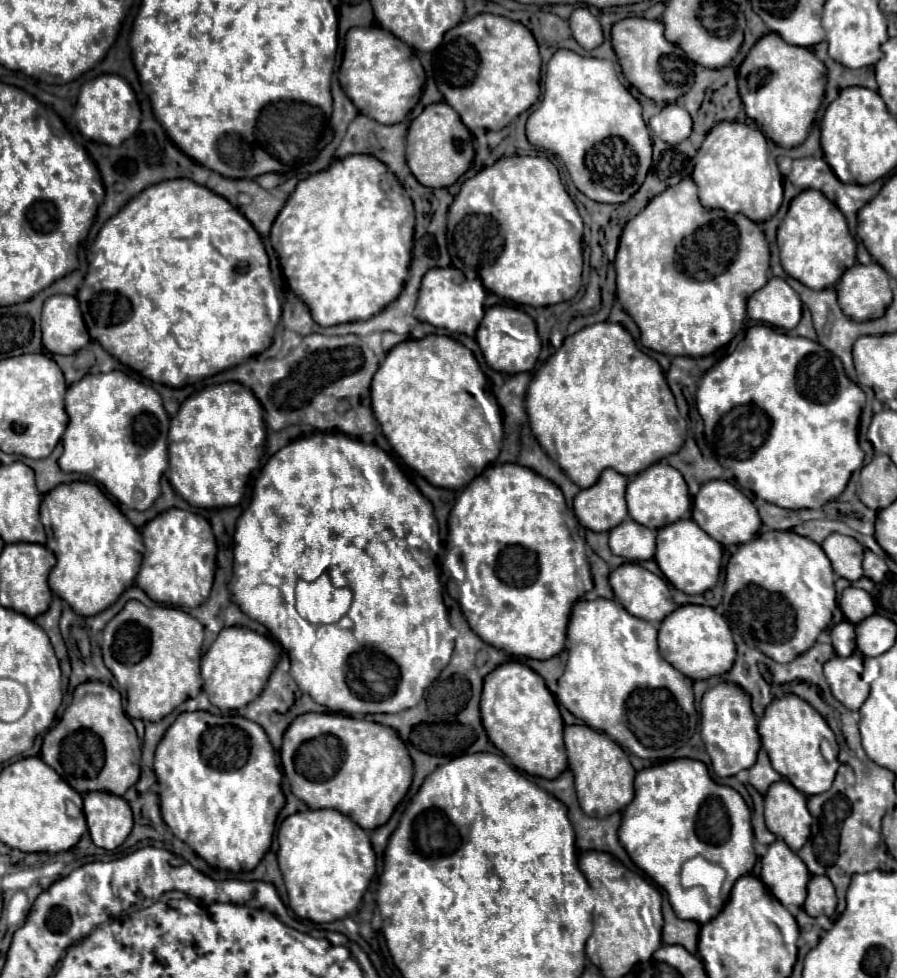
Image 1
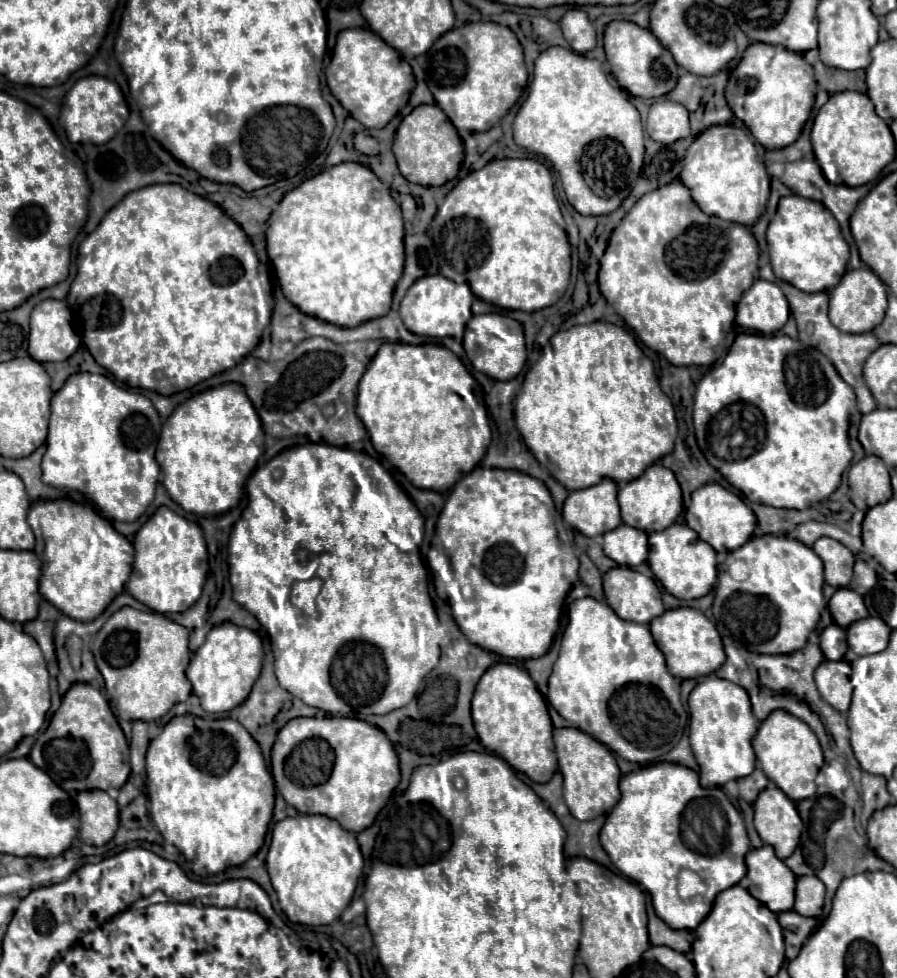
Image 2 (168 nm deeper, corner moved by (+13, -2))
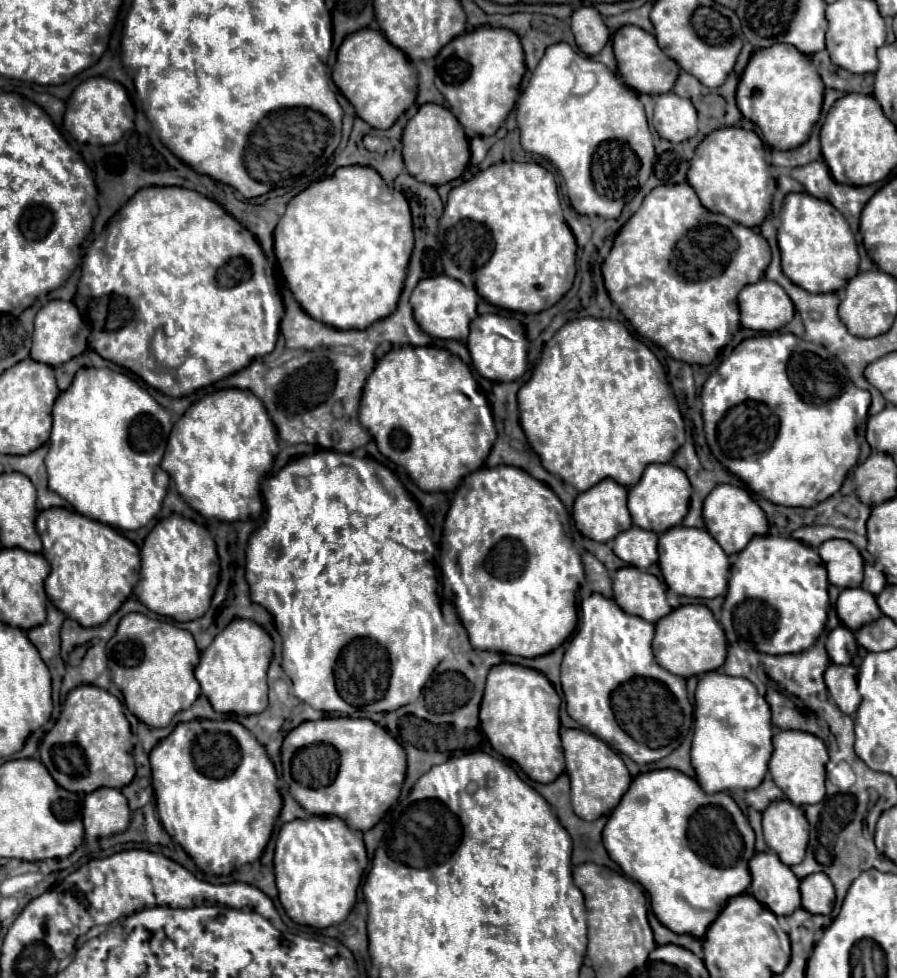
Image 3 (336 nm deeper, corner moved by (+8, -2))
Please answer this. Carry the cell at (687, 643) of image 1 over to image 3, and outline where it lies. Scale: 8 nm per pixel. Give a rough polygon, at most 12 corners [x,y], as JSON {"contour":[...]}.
{"contour":[[707,606],[655,624],[653,652],[681,678],[723,666],[727,640]]}

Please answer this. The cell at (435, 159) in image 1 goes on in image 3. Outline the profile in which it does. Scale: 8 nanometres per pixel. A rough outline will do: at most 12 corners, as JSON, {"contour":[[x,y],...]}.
{"contour":[[425,104],[403,130],[407,172],[441,186],[469,164],[457,118]]}

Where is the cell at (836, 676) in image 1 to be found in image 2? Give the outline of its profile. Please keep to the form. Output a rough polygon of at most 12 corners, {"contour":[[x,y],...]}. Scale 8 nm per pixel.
{"contour":[[824,660],[814,672],[818,692],[848,712],[852,674],[848,662]]}

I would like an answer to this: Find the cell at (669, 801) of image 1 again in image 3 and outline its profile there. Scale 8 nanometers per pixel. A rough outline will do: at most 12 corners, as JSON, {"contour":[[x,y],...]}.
{"contour":[[673,768],[633,778],[603,828],[675,934],[751,884],[755,834]]}

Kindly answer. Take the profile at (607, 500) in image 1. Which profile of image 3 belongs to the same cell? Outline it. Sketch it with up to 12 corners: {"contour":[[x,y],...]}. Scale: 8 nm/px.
{"contour":[[603,480],[581,492],[573,522],[609,542],[633,524],[627,488]]}

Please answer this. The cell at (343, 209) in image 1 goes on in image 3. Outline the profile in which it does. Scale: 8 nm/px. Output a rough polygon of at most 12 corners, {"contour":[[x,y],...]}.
{"contour":[[343,166],[273,238],[315,320],[363,330],[397,308],[405,196]]}

